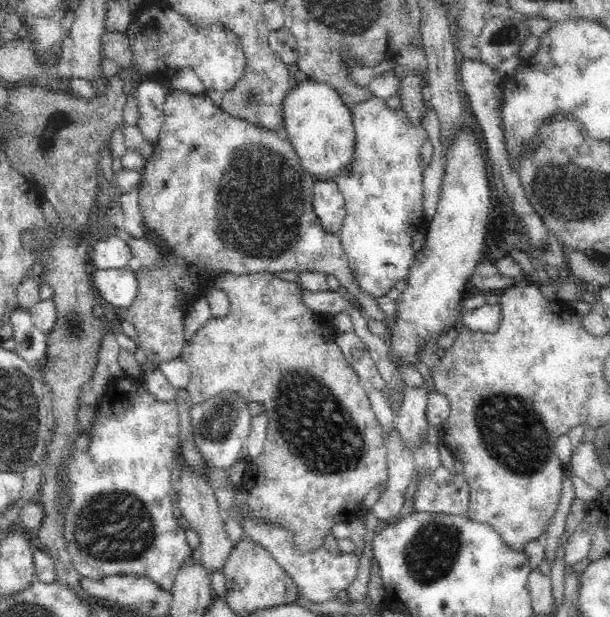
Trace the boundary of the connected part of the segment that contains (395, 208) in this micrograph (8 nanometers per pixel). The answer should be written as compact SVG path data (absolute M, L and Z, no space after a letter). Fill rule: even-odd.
M372 94L369 100L363 101L363 103L356 105L356 107L352 109L353 127L356 135L356 153L352 163L347 167L347 171L342 171L340 176L335 179L340 192L343 194L346 209L346 217L342 229L340 230L339 239L342 242L354 279L356 279L356 284L360 286L362 292L375 298L385 296L394 287L396 280L401 279L405 281L406 275L409 273L410 263L413 261L416 254L412 249L413 235L415 235L415 231L419 229L419 225L424 222L423 171L425 167L421 166L419 151L421 151L422 145L427 141L428 135L423 127L414 127L414 124L410 123L409 119L406 119L406 116L403 115L399 107L391 110L385 102L386 100L382 100Z

